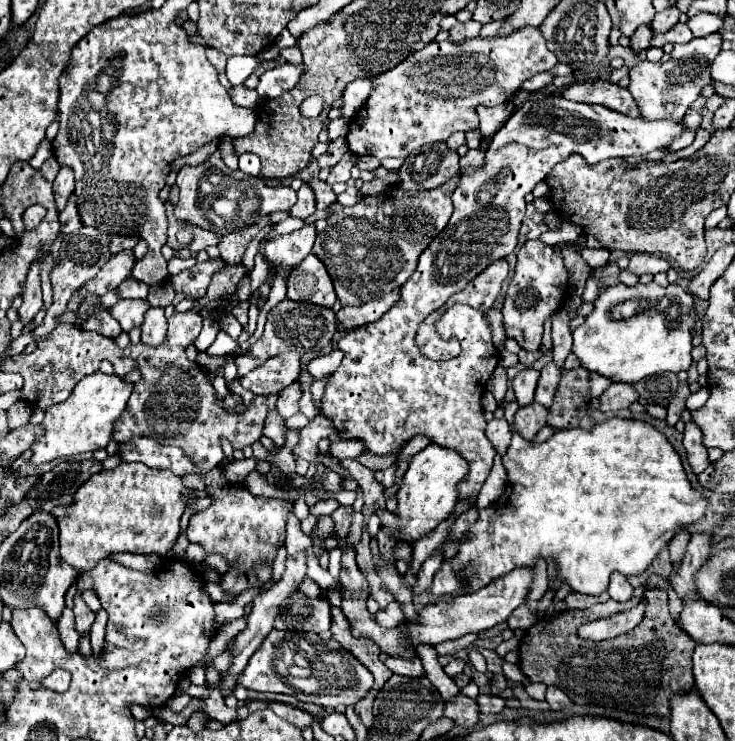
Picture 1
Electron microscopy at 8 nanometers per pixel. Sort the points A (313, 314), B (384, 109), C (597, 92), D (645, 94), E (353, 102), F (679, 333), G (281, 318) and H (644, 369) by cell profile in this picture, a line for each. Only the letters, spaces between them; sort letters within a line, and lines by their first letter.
A G
B
C
D
E
F H

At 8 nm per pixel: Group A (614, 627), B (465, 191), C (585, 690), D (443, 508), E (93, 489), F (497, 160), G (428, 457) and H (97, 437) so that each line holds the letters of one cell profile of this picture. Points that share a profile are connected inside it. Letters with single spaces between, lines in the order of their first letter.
A
B F
C
D G
E
H

